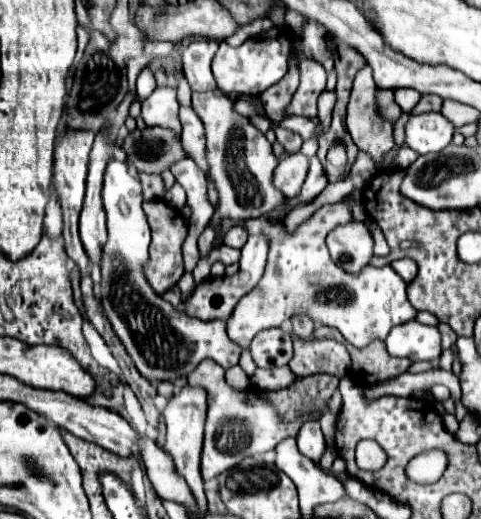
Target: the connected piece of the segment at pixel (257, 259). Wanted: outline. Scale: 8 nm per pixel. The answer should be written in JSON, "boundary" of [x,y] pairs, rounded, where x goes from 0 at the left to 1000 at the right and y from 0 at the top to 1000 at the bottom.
{"boundary":[[[516,453],[511,472],[503,476],[503,495],[499,495],[499,522],[486,534],[437,534],[428,541],[420,541],[416,549],[407,549],[399,572],[387,584],[387,603],[395,611],[420,615],[420,618],[441,618],[441,615],[457,615],[457,618],[474,618],[486,592],[495,588],[495,576],[503,576],[503,568],[520,565],[536,541],[545,538],[545,522],[553,514],[553,491],[557,491],[557,461],[553,453]]]}

